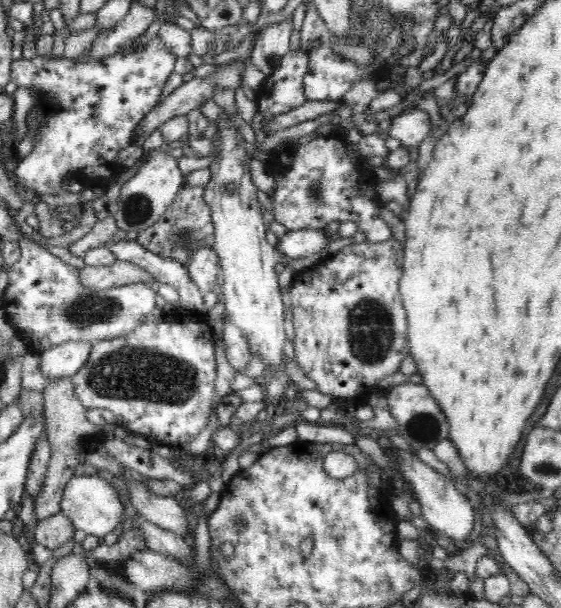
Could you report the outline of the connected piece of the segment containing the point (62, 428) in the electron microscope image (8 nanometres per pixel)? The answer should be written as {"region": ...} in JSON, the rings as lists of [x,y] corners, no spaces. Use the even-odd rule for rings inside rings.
{"region":[[[71,377],[48,381],[45,385],[43,397],[45,402],[43,415],[45,415],[45,421],[47,421],[45,425],[47,427],[46,436],[50,444],[51,456],[42,489],[34,503],[38,521],[56,515],[56,513],[61,511],[60,502],[64,488],[68,480],[75,474],[76,467],[80,465],[80,452],[76,448],[80,437],[102,431],[86,418],[87,409],[84,408],[80,399],[76,396]]]}

